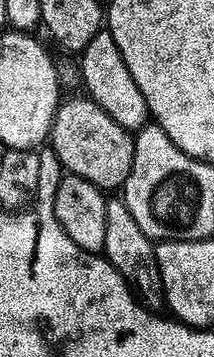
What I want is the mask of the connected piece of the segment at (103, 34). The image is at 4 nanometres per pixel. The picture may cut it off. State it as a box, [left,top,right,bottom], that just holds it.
[78,27,150,131]

